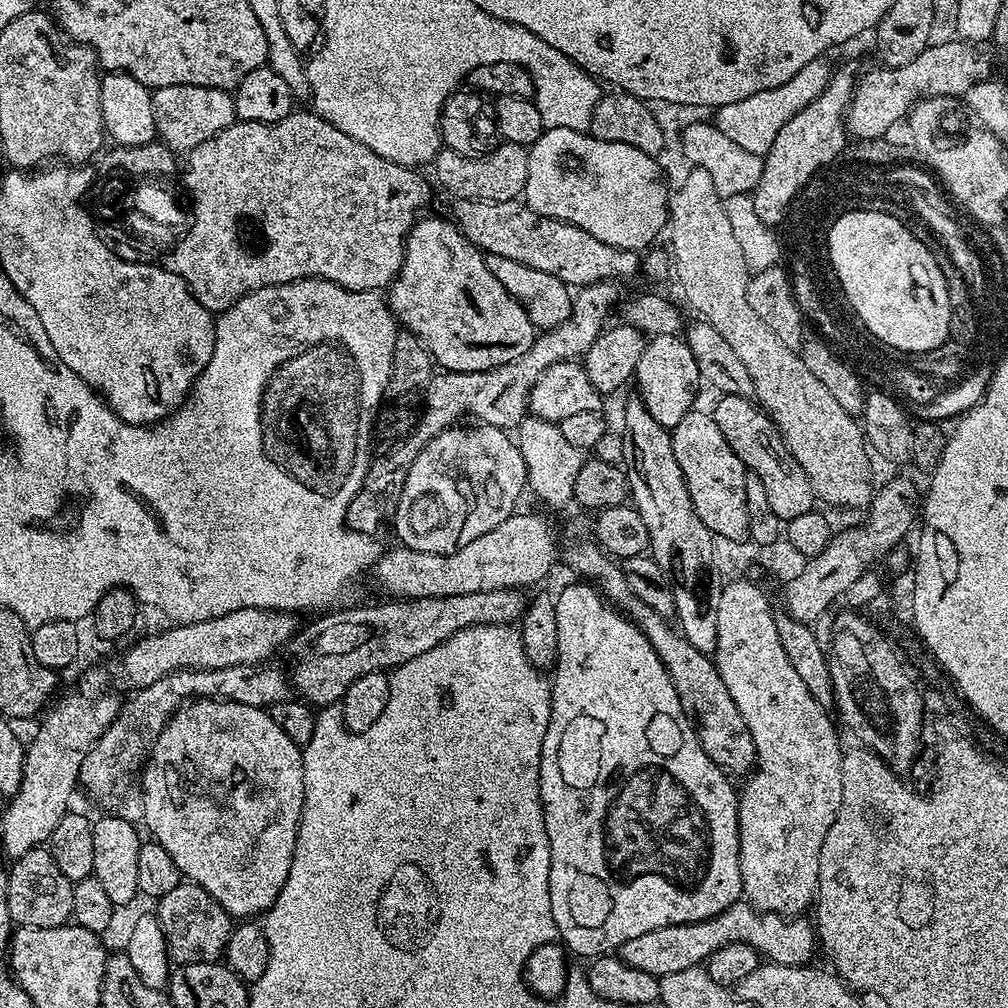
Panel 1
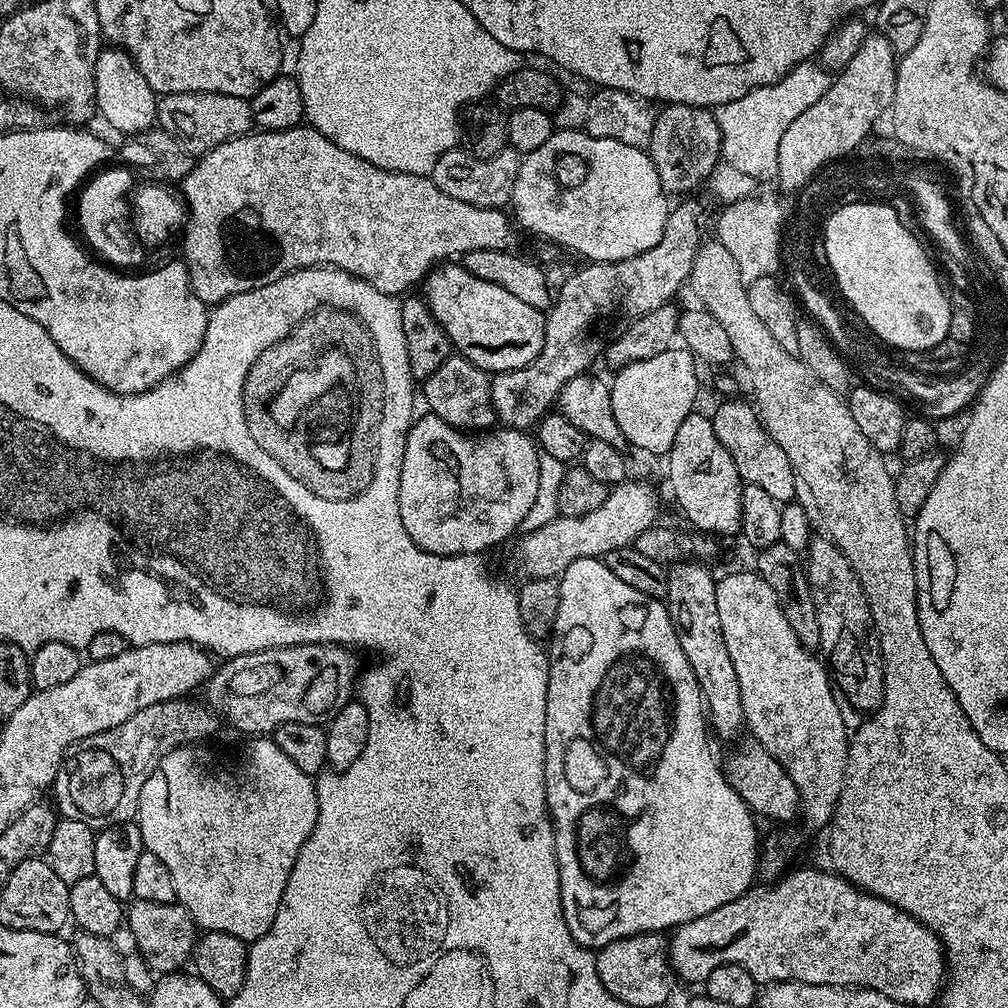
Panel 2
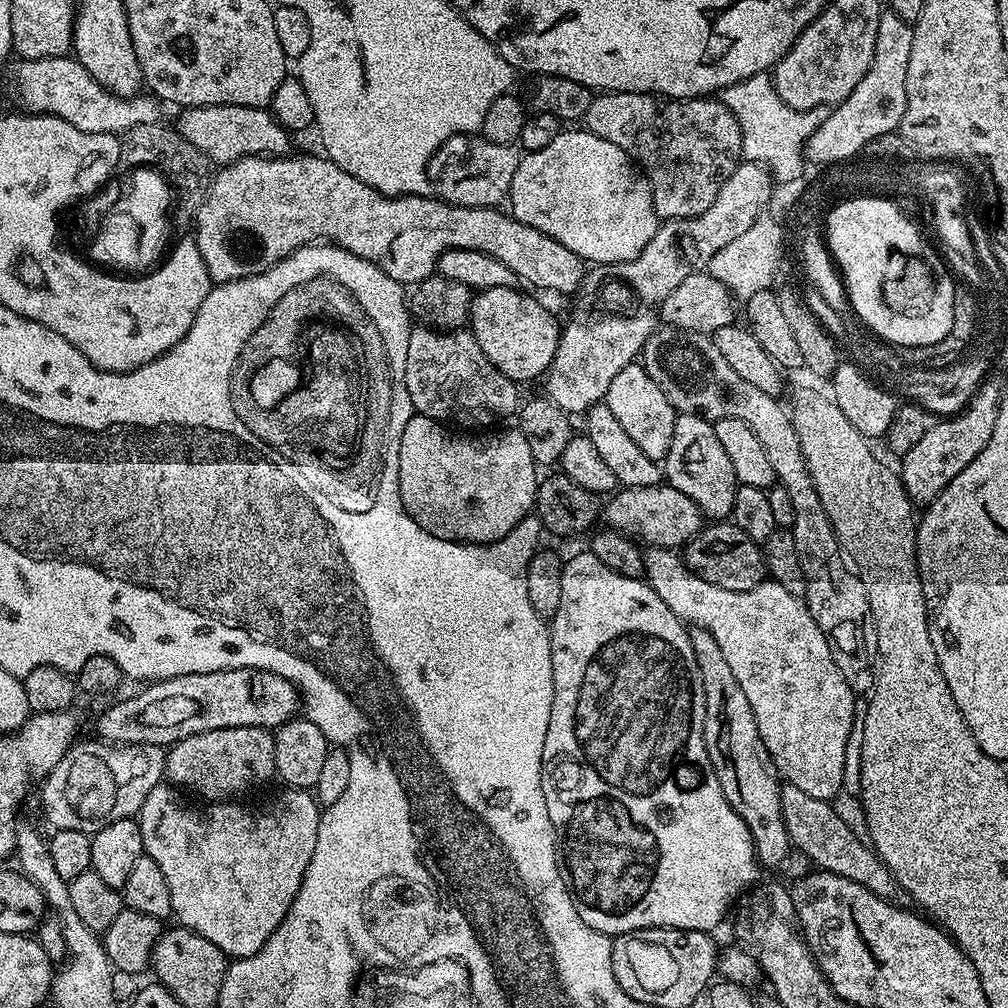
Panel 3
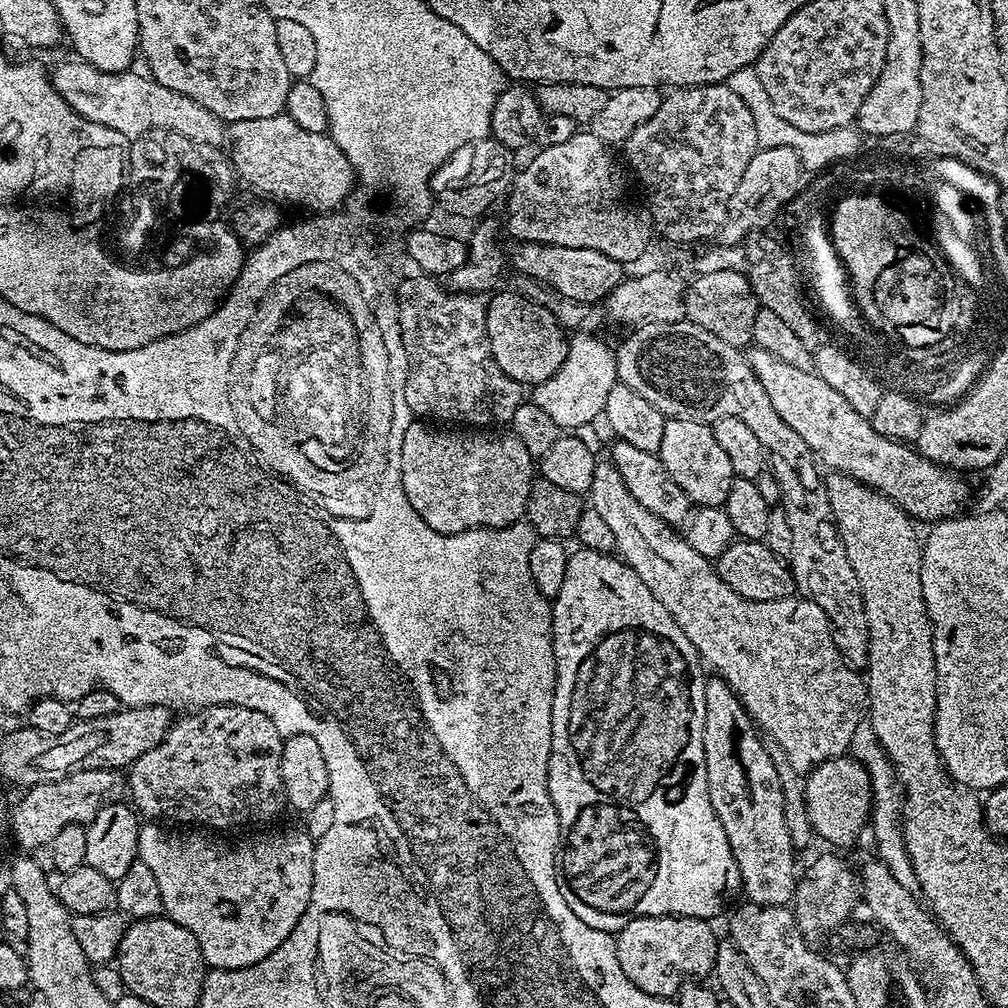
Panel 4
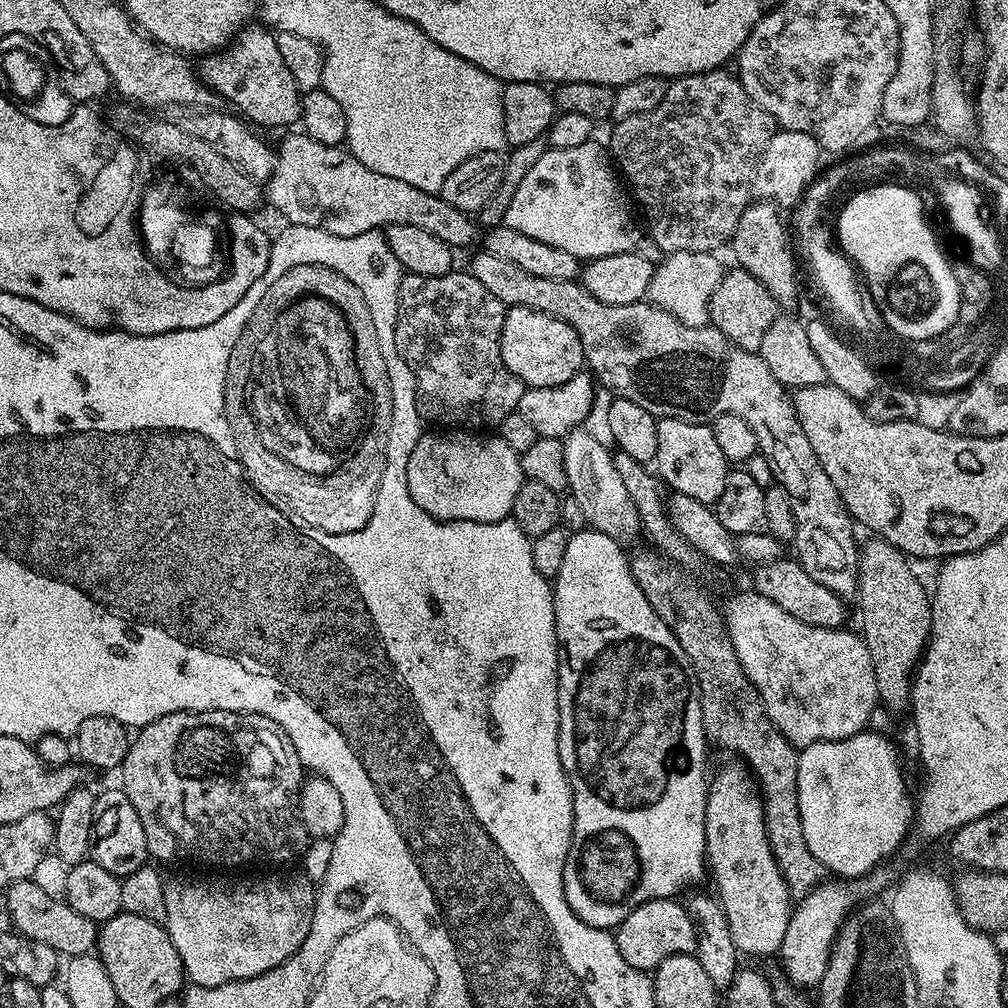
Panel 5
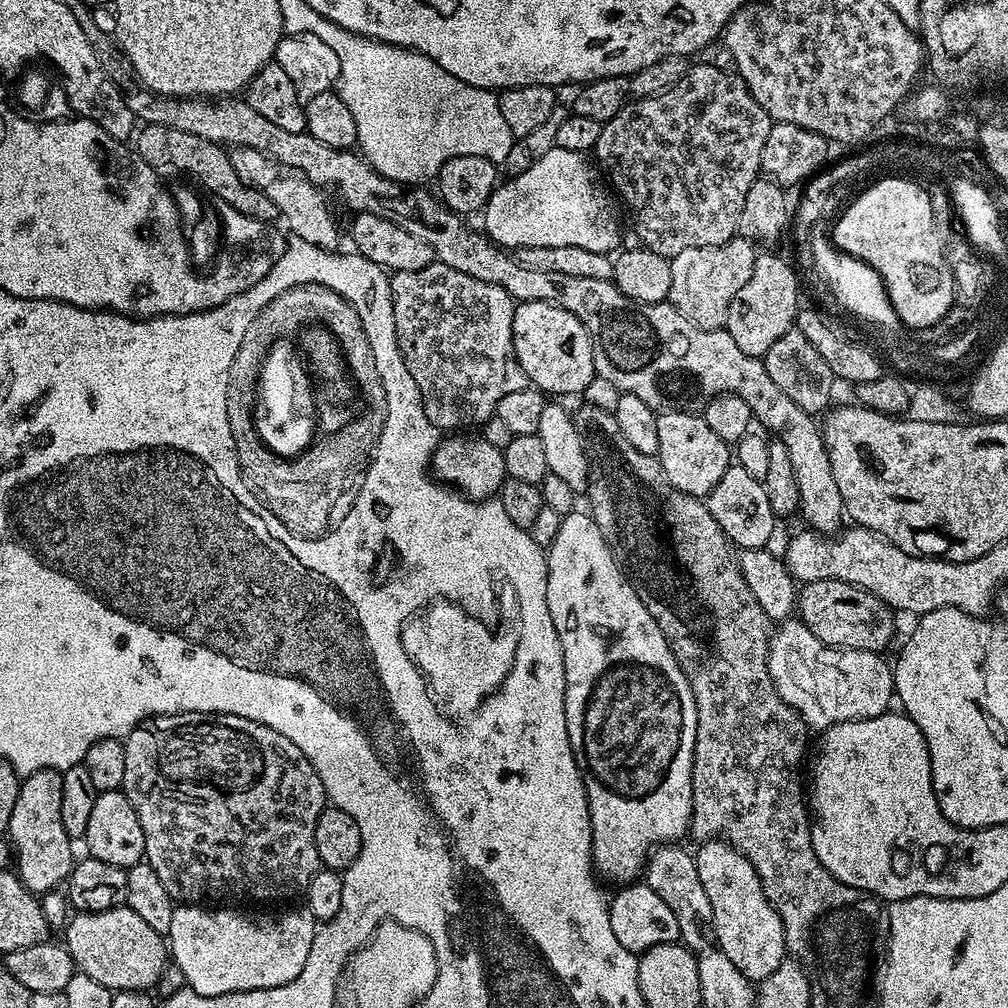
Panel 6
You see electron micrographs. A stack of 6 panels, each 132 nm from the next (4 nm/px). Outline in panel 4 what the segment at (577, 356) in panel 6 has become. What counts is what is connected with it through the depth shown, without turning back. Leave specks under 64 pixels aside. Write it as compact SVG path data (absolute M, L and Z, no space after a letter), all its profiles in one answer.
M515 291L499 292L492 296L497 295L492 301L487 301L484 313L490 350L498 366L502 366L507 376L514 378L522 386L535 386L546 382L546 378L554 375L566 358L569 337L565 329L550 309L535 304Z

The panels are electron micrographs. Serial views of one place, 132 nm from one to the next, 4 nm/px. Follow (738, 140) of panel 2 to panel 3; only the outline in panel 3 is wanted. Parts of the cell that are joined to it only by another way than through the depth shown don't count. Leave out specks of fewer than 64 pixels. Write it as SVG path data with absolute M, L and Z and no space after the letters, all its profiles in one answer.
M768 72L754 74L754 78L746 78L742 82L734 82L734 86L726 86L718 94L718 99L731 110L734 118L738 118L738 126L742 130L742 156L745 161L754 164L764 164L766 158L773 156L774 152L781 148L780 152L784 156L784 162L792 179L796 180L804 172L805 157L798 152L805 145L810 135L810 124L807 124L805 113L796 112L788 106L786 102L776 92L776 85L773 77Z

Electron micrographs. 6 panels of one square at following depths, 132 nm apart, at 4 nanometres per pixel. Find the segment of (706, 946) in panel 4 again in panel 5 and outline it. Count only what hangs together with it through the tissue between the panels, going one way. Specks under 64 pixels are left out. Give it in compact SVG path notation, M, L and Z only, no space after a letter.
M676 898L642 902L642 906L635 908L615 929L614 935L622 958L626 958L626 962L639 972L651 973L659 964L666 962L666 958L696 951L696 927L692 925L687 907Z

